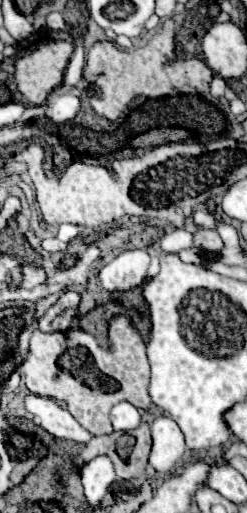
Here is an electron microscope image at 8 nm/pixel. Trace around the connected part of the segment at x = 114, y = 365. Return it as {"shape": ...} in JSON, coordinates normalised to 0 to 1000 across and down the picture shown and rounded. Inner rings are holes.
{"shape":[[[466,616],[441,628],[449,639],[449,682],[425,682],[393,671],[385,655],[352,651],[344,643],[271,643],[255,647],[206,647],[206,651],[174,651],[158,643],[134,647],[126,655],[126,686],[101,702],[101,745],[109,756],[174,776],[215,776],[223,784],[263,784],[271,799],[287,803],[287,811],[368,846],[449,846],[449,823],[441,823],[441,799],[457,795],[457,788],[506,780],[522,788],[538,788],[547,795],[571,799],[603,799],[611,795],[611,780],[603,780],[603,764],[595,764],[595,749],[603,749],[603,706],[595,706],[595,690],[587,690],[587,667],[563,655],[563,647],[538,639],[530,624],[514,616]]]}

